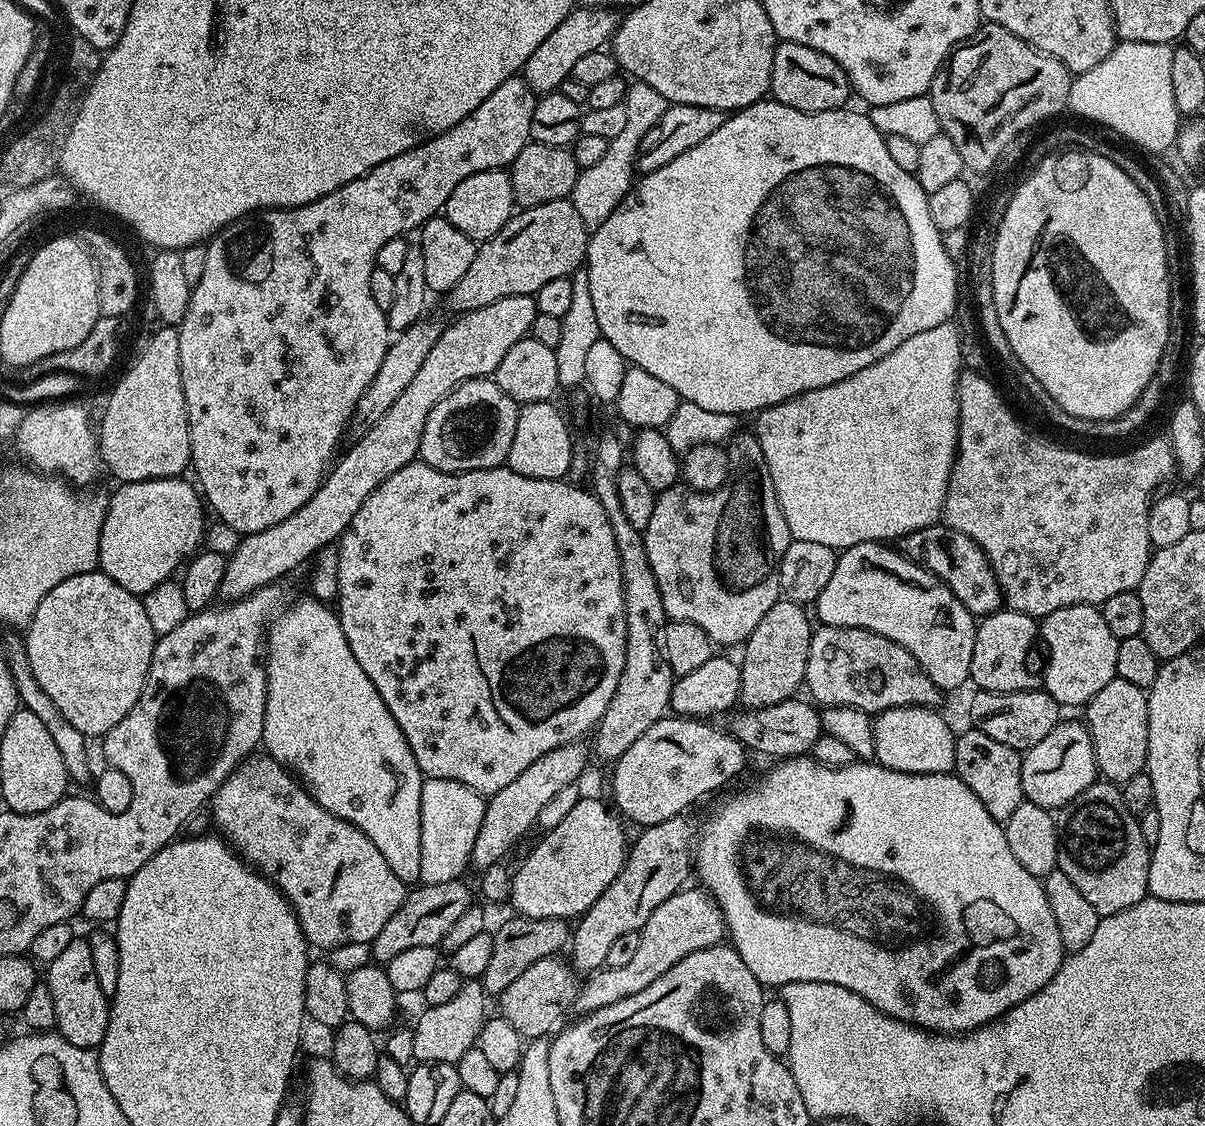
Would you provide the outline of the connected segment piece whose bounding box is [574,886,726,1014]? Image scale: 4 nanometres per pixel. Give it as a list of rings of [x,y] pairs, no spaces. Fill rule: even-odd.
[[[692,887],[681,888],[673,896],[666,898],[666,902],[662,902],[662,906],[658,906],[658,910],[654,910],[654,914],[650,914],[646,926],[639,931],[638,954],[634,954],[634,959],[628,965],[614,966],[613,968],[603,967],[600,971],[591,973],[585,979],[588,980],[585,984],[583,981],[579,985],[574,1005],[575,1011],[578,1010],[577,1013],[587,1014],[594,1010],[602,1010],[602,1006],[622,1002],[622,998],[630,998],[630,994],[638,994],[638,990],[646,990],[646,986],[650,986],[650,982],[662,978],[662,974],[666,974],[666,970],[670,970],[670,966],[682,962],[682,958],[686,958],[686,954],[694,954],[698,950],[712,948],[725,939],[724,915],[720,907],[717,906],[716,899],[709,896],[703,887]]]

